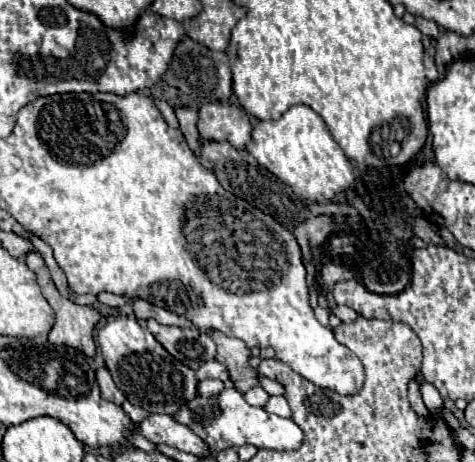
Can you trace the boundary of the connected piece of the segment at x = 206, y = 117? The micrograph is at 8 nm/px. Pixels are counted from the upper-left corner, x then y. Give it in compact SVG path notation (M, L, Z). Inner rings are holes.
M229 102L201 106L197 128L203 140L229 142L233 148L239 150L245 150L247 142L251 140L249 116Z

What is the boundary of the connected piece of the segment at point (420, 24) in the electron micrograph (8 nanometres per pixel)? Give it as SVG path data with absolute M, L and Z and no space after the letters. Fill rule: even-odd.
M419 16L419 20L415 22L415 26L417 26L423 34L427 34L429 38L433 38L433 40L437 40L437 38L439 38L439 26L437 26L435 22L425 20L425 18L421 18L421 16Z

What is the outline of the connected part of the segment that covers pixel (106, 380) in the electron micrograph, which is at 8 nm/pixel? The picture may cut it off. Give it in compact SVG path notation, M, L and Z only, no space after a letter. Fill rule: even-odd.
M99 368L97 370L97 382L99 382L99 388L101 388L101 396L117 406L121 406L125 402L125 396L121 394L121 390L115 386L111 374L107 372L107 368Z

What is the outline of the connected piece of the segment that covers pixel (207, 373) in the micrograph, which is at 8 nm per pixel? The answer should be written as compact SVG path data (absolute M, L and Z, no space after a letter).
M215 360L203 364L199 370L197 370L197 378L199 380L205 380L205 378L219 378L219 380L229 380L229 374L227 374L227 368Z

